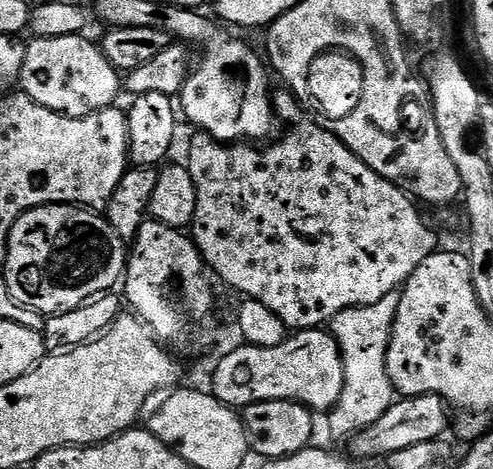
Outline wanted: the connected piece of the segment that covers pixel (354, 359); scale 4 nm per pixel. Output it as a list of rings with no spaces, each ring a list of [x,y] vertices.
[[[393,293],[375,306],[342,310],[329,323],[329,333],[337,340],[343,357],[344,372],[341,396],[326,415],[329,432],[335,440],[346,441],[369,425],[377,424],[377,420],[381,420],[396,401],[397,391],[387,371],[387,349],[398,303],[399,294]]]

